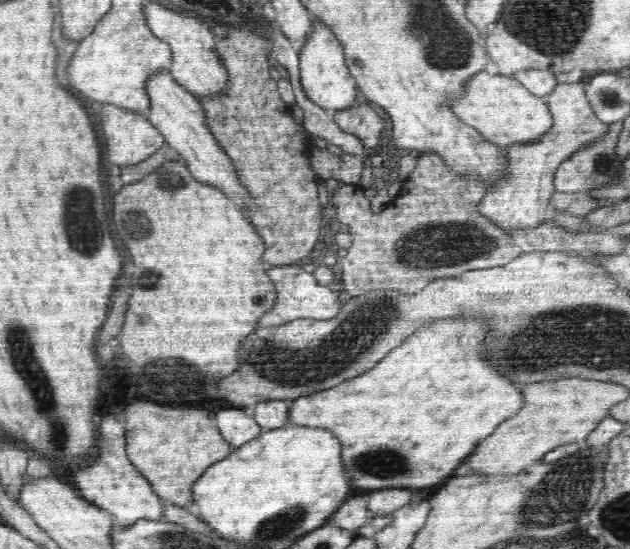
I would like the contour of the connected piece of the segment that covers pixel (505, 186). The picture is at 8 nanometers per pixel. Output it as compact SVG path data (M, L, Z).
M586 78L573 83L559 83L551 94L544 97L553 117L551 130L539 140L503 147L509 155L511 174L499 186L485 192L477 208L481 216L493 221L493 224L508 236L513 236L515 232L539 228L548 220L547 205L556 191L555 176L560 164L568 160L573 153L587 148L589 144L595 144L597 140L601 140L603 133L611 130L611 126L601 122L591 110L585 88Z

